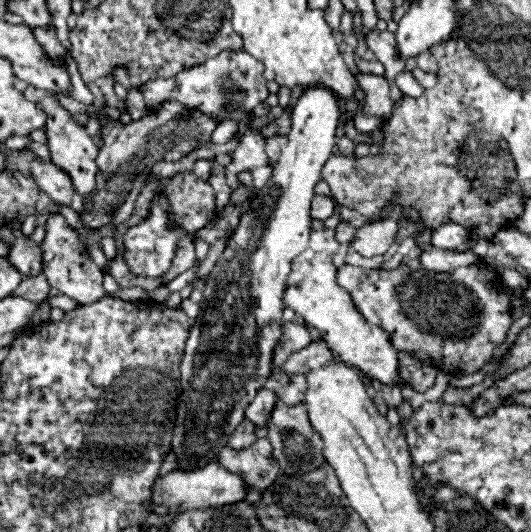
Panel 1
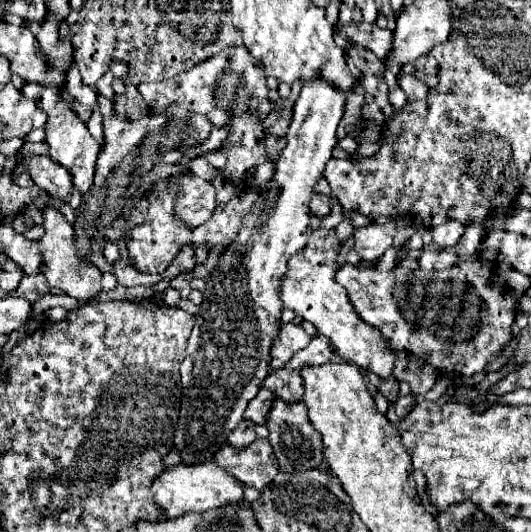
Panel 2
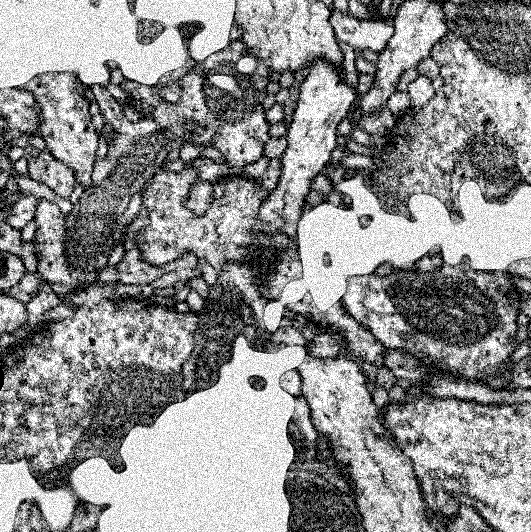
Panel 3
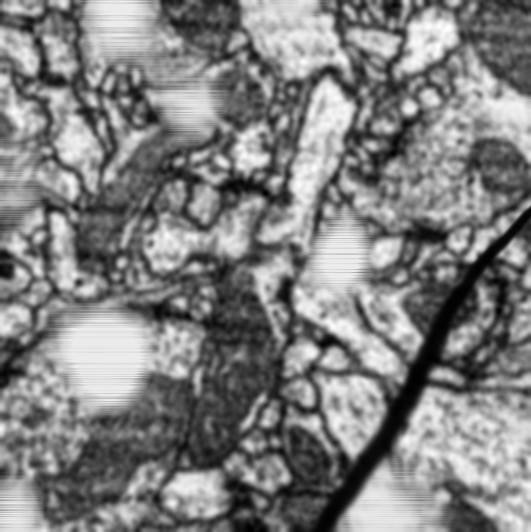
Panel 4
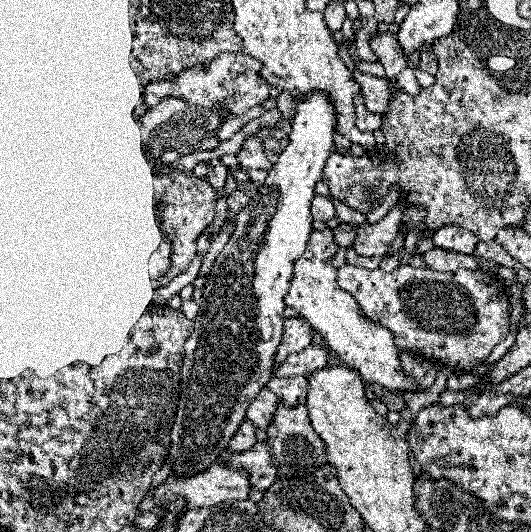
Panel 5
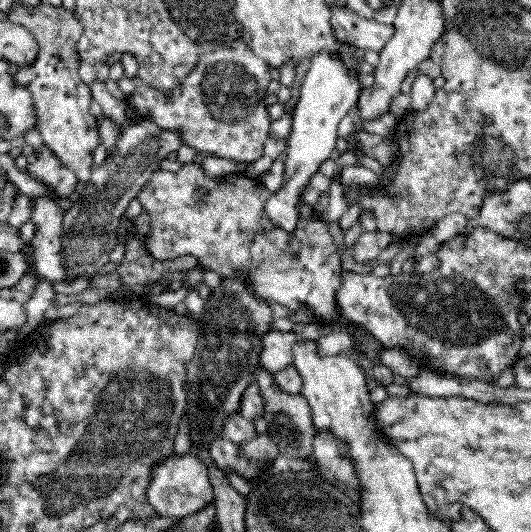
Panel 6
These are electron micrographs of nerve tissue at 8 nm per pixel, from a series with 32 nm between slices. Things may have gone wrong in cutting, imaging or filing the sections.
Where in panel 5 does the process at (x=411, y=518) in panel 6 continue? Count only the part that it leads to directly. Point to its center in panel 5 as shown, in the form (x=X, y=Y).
(x=371, y=456)

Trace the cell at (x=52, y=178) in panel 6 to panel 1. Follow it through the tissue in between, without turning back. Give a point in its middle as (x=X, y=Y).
(x=53, y=180)

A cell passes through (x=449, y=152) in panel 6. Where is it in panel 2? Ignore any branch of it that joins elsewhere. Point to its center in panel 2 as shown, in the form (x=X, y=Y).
(x=484, y=135)

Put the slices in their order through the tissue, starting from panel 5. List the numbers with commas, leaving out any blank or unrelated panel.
5, 1, 2, 4, 3, 6

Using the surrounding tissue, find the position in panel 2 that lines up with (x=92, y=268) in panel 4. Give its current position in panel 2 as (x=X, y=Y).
(x=83, y=262)

